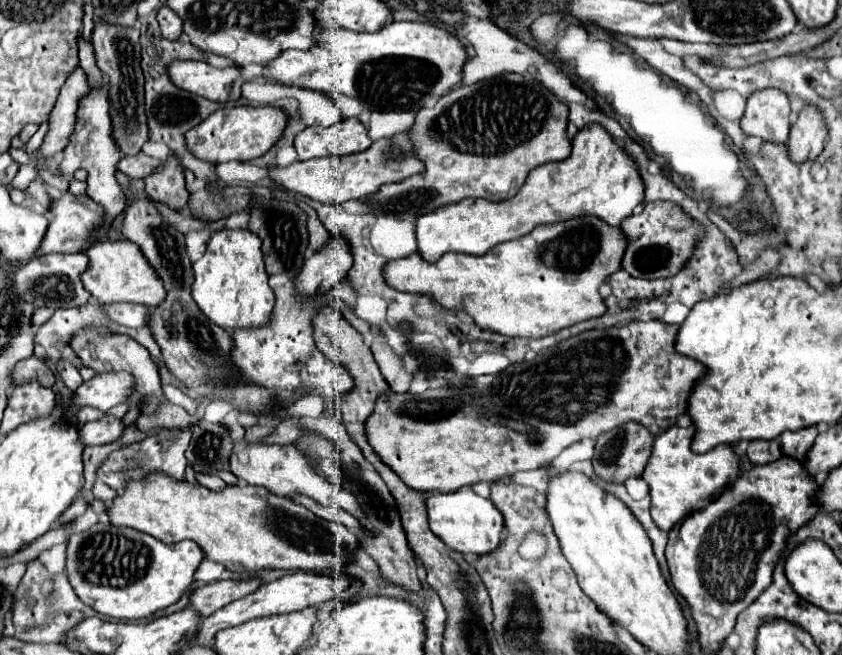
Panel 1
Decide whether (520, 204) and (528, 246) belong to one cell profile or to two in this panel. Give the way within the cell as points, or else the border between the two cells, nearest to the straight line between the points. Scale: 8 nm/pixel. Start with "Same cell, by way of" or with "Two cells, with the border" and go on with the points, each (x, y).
Two cells, with the border (475, 256), (487, 254), (488, 250), (499, 245), (499, 243), (524, 237), (532, 232), (536, 226), (557, 224), (572, 218), (579, 218)

